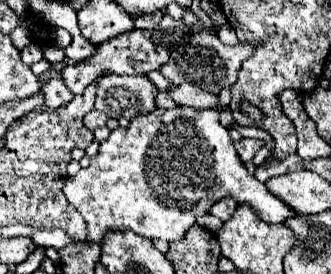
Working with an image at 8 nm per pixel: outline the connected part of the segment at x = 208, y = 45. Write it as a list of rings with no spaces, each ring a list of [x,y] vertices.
[[[204,29],[202,33],[194,35],[190,39],[188,45],[182,45],[182,47],[176,47],[174,49],[174,55],[170,55],[170,63],[162,65],[160,67],[160,73],[172,81],[174,85],[180,85],[180,83],[194,83],[202,89],[208,89],[208,91],[222,91],[224,87],[230,87],[236,83],[238,79],[238,71],[240,71],[240,65],[246,57],[252,55],[252,47],[250,43],[238,43],[234,47],[230,45],[224,45],[216,33]]]

